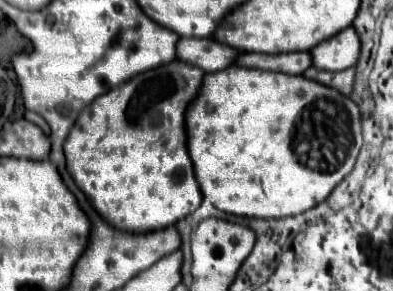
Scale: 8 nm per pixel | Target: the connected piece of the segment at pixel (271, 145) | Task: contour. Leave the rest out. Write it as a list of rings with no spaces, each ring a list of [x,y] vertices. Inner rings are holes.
[[[233,65],[223,71],[205,75],[205,81],[203,81],[197,97],[191,101],[191,105],[185,111],[185,129],[187,129],[187,151],[193,161],[195,177],[197,177],[203,199],[209,201],[213,207],[217,207],[219,211],[225,211],[231,215],[241,215],[241,217],[257,217],[257,219],[281,219],[281,217],[299,215],[311,207],[319,205],[321,201],[325,201],[327,195],[333,191],[333,187],[347,173],[351,173],[351,169],[357,161],[359,149],[363,145],[361,113],[359,113],[359,107],[347,95],[341,95],[339,91],[335,91],[331,87],[323,87],[317,81],[305,79],[301,75],[283,77],[279,73],[255,73],[255,69],[235,69]]]

